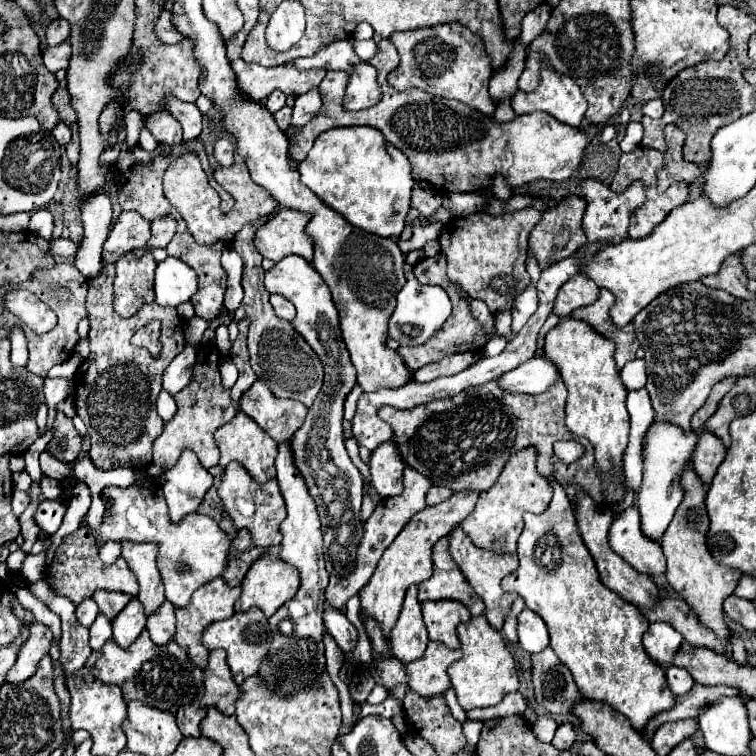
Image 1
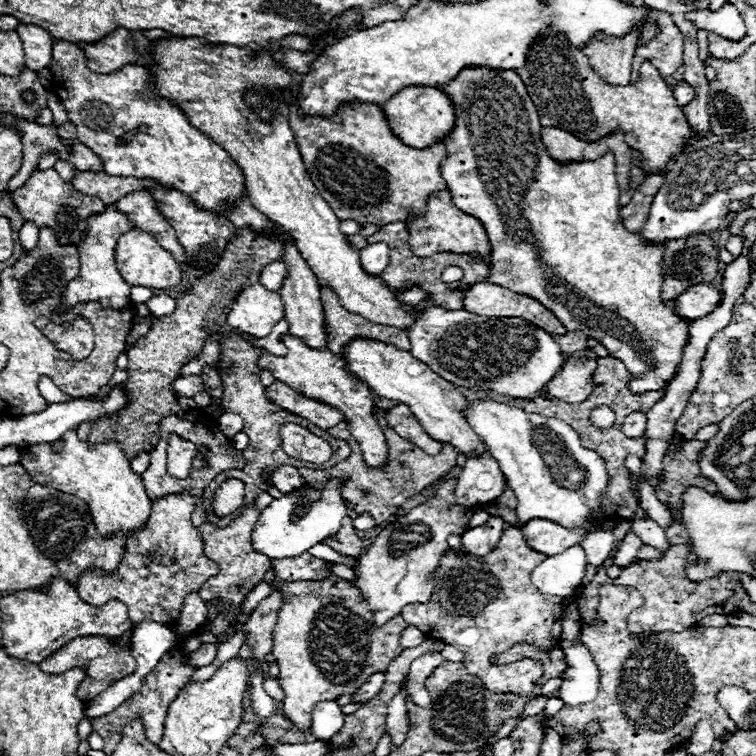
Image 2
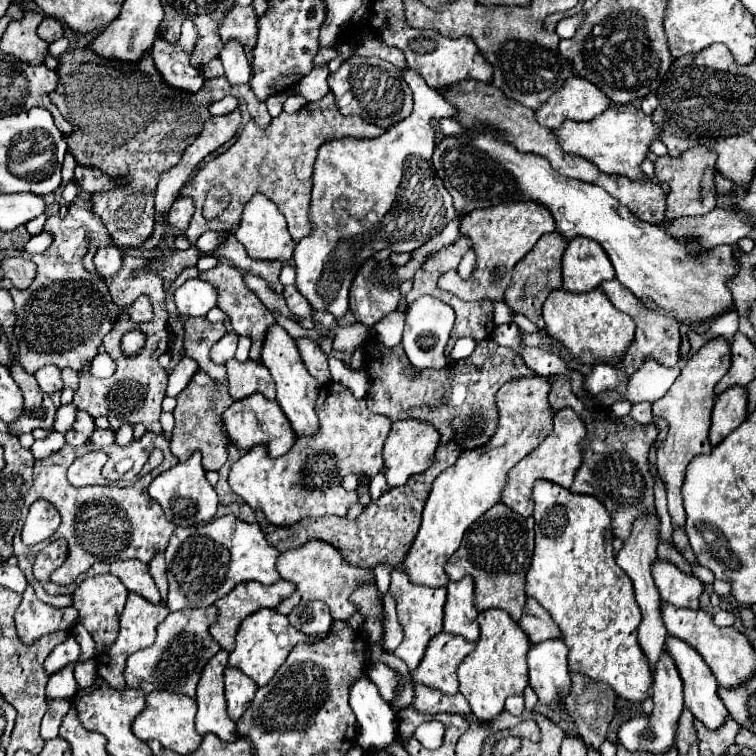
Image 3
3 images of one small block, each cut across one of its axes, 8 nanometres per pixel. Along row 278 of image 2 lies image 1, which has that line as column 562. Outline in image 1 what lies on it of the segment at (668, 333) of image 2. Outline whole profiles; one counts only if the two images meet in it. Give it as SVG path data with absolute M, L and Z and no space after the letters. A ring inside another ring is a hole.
M546 476L546 480L554 490L552 502L540 516L530 512L524 514L524 530L518 540L520 566L514 574L502 580L502 586L506 592L518 592L524 598L526 608L538 612L538 616L546 622L550 632L550 646L556 656L570 668L582 696L588 700L604 700L606 704L622 712L638 732L642 732L644 724L648 724L648 720L656 716L656 712L664 712L674 704L674 694L670 692L670 688L666 688L668 684L664 668L656 668L656 664L652 664L652 660L644 656L644 644L640 644L642 634L648 630L650 622L634 604L620 600L616 592L608 590L600 582L592 556L576 528L574 510L564 488L556 484L554 476Z

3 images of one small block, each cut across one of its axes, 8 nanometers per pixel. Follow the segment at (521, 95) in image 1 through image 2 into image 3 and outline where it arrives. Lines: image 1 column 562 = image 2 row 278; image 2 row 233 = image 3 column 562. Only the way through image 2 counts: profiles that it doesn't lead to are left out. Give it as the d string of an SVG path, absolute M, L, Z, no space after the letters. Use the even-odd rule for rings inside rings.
M574 76L564 82L564 86L554 92L540 110L536 110L536 120L546 128L556 130L564 120L592 120L608 110L610 104L612 102L604 92L600 92L600 88Z

